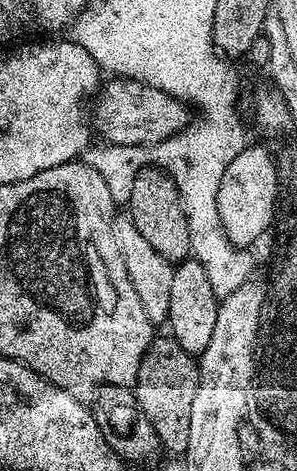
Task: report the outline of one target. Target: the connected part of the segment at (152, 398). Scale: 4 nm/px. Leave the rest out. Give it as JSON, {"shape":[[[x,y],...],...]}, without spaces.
{"shape":[[[169,335],[155,336],[151,341],[148,351],[142,356],[140,371],[136,375],[132,386],[134,399],[138,409],[152,423],[152,431],[156,431],[159,446],[163,450],[167,449],[167,454],[182,455],[185,454],[188,447],[188,438],[192,427],[192,403],[196,400],[196,387],[198,386],[199,362],[180,343],[176,343],[173,337]]]}

